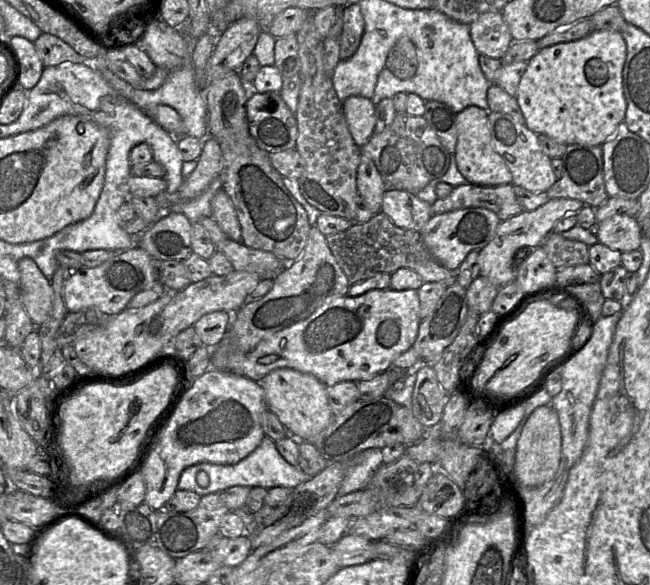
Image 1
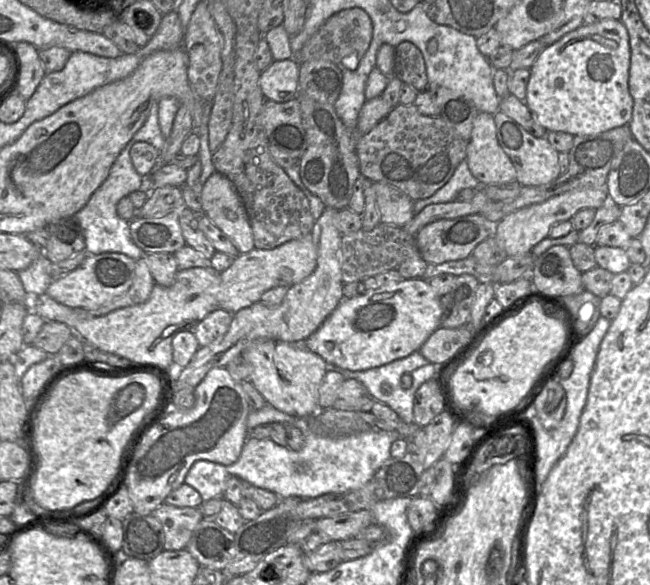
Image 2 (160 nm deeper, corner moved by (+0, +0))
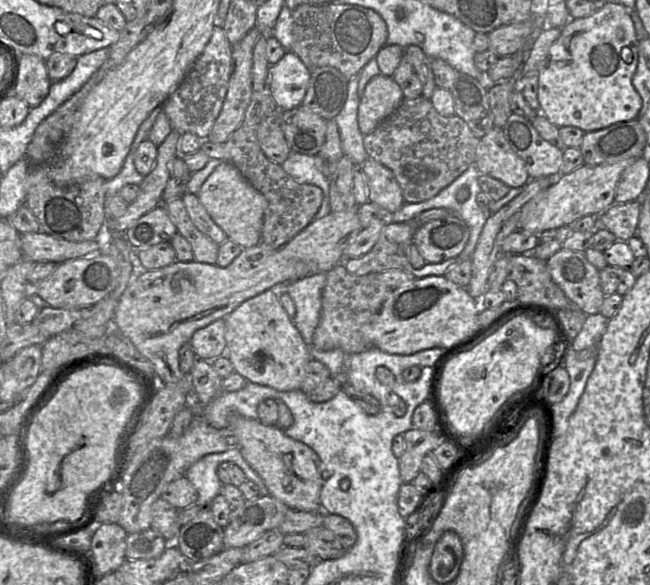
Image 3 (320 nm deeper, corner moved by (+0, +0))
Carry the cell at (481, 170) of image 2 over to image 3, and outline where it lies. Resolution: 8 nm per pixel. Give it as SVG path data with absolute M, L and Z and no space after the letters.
M494 126L479 139L475 165L481 174L499 179L509 187L523 187L530 177L524 162L513 151L503 129Z

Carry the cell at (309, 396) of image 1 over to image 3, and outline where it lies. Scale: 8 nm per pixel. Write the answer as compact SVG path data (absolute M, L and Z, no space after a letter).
M272 289L244 301L224 321L226 355L237 373L247 381L278 391L300 389L305 367L312 357L292 318Z

